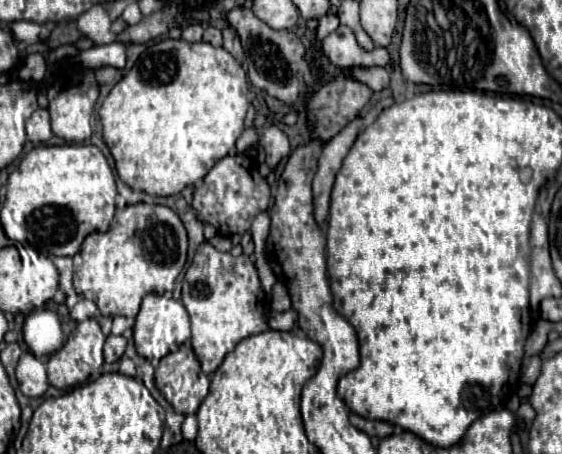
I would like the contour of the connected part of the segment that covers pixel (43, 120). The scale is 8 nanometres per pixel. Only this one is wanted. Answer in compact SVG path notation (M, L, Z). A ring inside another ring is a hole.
M37 108L29 122L25 122L25 130L27 130L27 138L33 142L33 144L39 144L39 142L47 142L53 132L51 132L51 122L49 122L49 112L45 108Z

